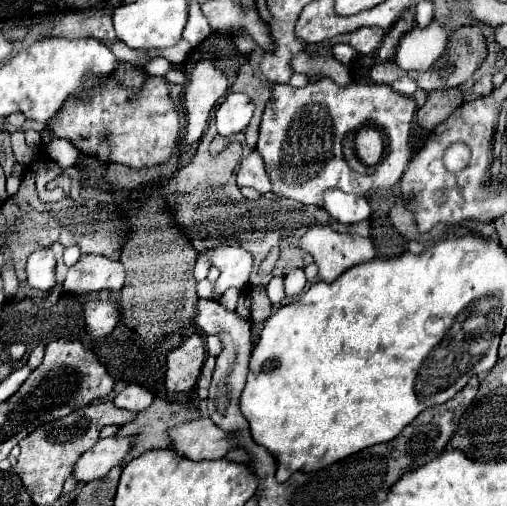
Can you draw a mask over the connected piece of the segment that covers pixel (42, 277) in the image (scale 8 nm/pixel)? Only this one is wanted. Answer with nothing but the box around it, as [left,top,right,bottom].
[28,248,56,290]

